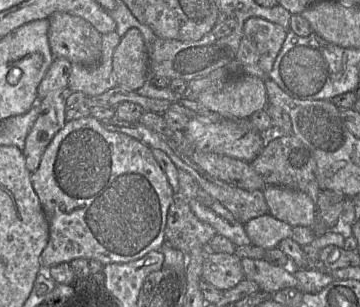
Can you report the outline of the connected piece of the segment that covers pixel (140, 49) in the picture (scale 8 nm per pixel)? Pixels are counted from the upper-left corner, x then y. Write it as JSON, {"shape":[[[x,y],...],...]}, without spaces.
{"shape":[[[130,28],[121,37],[112,62],[117,84],[124,89],[136,91],[147,81],[148,56],[137,28]]]}

